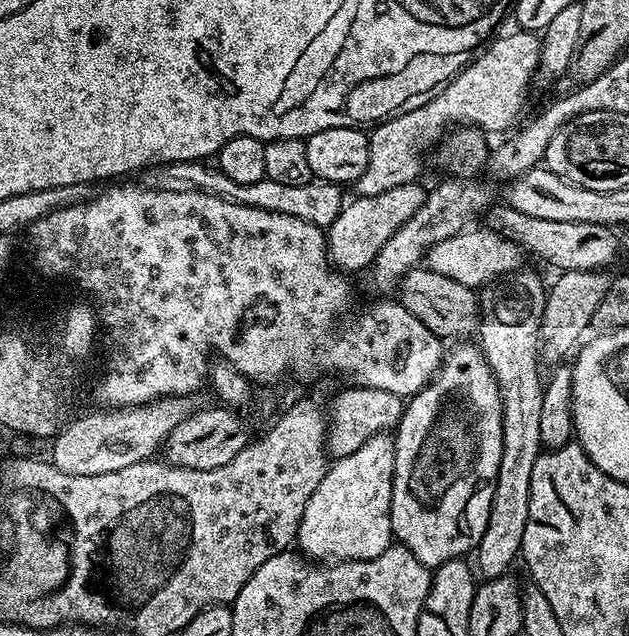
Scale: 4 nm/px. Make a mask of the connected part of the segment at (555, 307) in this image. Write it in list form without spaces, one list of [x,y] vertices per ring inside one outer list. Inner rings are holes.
[[[563,270],[553,285],[549,286],[544,300],[542,323],[539,327],[541,358],[551,363],[561,362],[564,355],[575,350],[586,327],[591,326],[594,311],[609,289],[609,280],[602,279],[603,274],[595,270]]]

